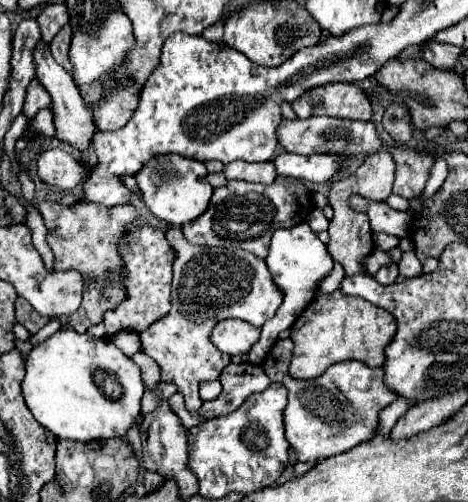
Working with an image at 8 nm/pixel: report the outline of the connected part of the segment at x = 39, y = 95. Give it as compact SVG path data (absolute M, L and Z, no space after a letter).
M34 78L26 90L26 104L22 114L28 118L28 126L24 132L24 138L32 138L36 136L36 132L32 132L32 120L36 116L36 112L40 112L42 108L52 108L52 98L50 94L44 90L44 86Z

